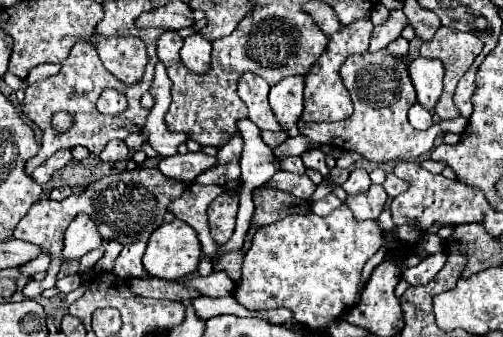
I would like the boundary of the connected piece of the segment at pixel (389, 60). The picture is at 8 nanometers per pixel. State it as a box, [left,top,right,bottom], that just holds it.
[300,49,468,163]

